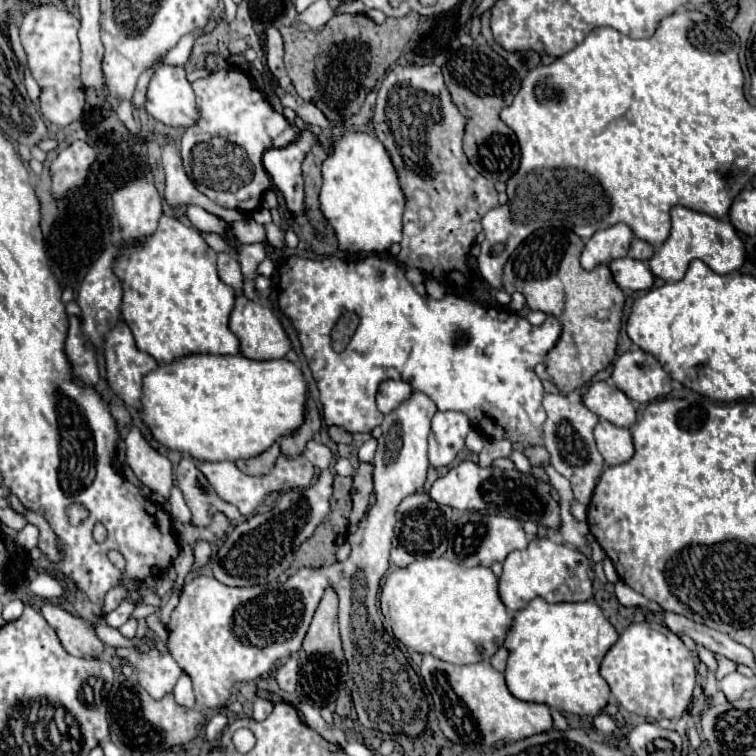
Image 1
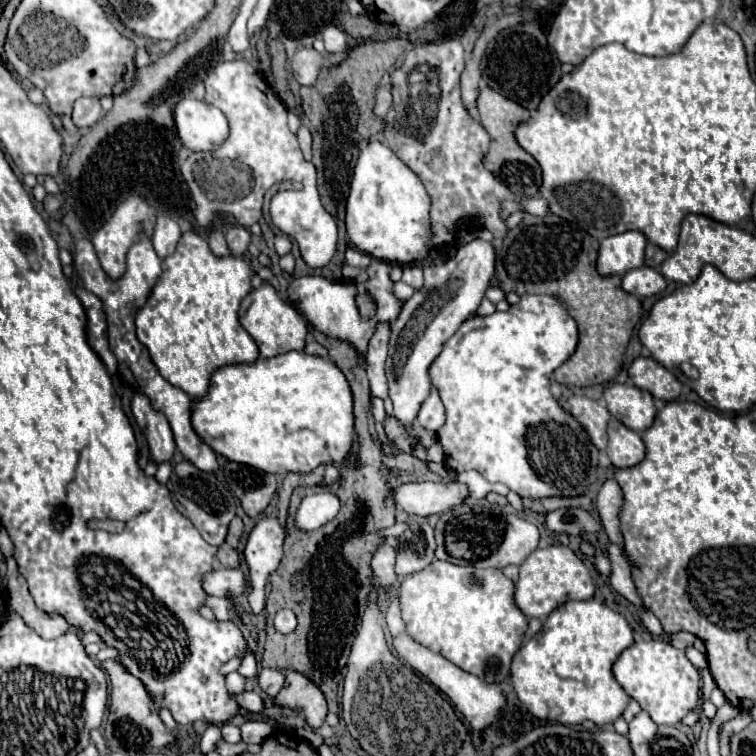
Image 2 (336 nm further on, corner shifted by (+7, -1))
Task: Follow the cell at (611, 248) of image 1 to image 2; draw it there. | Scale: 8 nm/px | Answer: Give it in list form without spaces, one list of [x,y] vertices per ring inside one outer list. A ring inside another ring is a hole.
[[[626,231],[606,237],[598,251],[596,269],[600,275],[624,275],[644,263],[646,237],[640,231]]]

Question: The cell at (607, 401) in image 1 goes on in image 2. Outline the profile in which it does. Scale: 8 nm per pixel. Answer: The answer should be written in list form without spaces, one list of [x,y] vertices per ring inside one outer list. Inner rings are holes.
[[[612,383],[604,389],[602,397],[606,401],[608,411],[632,431],[648,429],[656,417],[652,395],[634,385]]]

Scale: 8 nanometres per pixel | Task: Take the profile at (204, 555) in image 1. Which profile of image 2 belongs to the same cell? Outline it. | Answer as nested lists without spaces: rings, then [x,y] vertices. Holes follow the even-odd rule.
[[[216,567],[216,571],[204,575],[202,587],[208,595],[216,595],[216,597],[226,597],[228,593],[240,595],[246,591],[246,579],[240,569]]]

